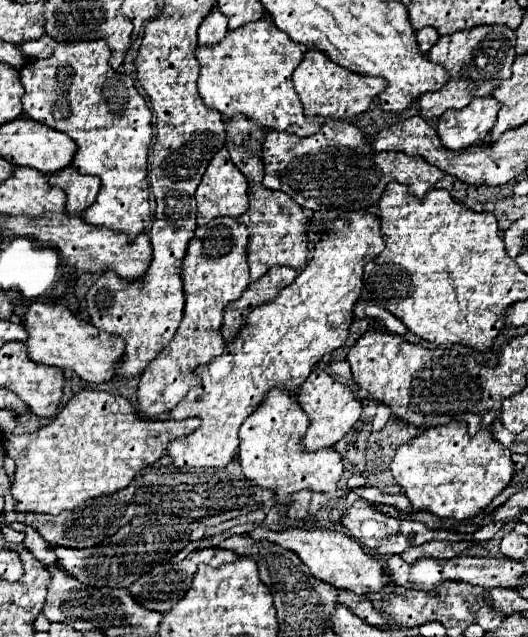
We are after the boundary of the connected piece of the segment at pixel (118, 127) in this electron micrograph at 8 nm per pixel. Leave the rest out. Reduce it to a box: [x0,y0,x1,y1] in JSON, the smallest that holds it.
[20,40,154,238]

